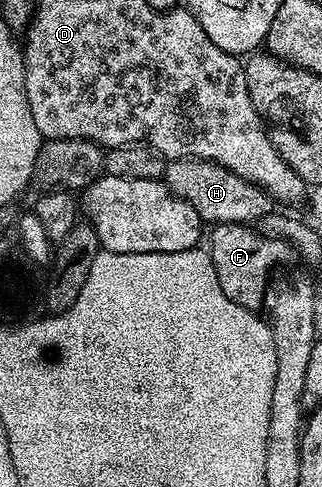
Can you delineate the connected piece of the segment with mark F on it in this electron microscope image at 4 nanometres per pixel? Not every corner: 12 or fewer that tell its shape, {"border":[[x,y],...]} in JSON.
{"border":[[251,224],[217,225],[210,252],[222,291],[253,311],[272,264],[290,252]]}

